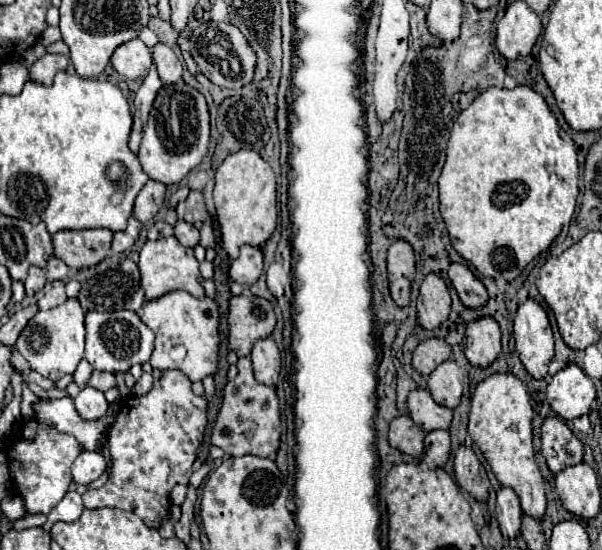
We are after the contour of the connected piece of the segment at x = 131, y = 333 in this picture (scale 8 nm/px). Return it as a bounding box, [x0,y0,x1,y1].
[85,312,155,372]

